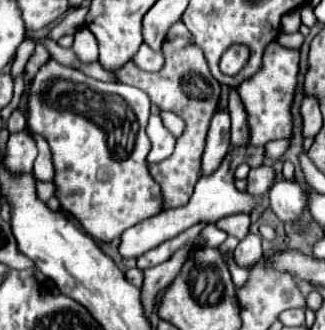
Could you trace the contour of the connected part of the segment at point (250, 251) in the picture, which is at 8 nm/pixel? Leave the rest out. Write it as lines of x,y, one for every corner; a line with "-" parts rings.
248,233
240,243
238,247
234,249
234,259
236,259
236,265
238,267
248,267
252,263
256,263
260,257
262,257
262,239
258,235
252,235

